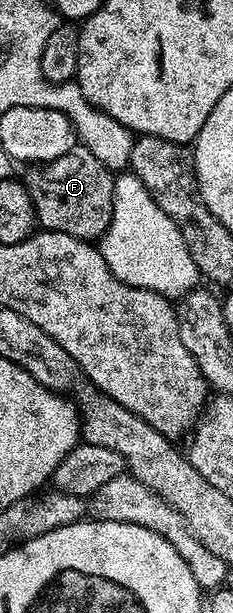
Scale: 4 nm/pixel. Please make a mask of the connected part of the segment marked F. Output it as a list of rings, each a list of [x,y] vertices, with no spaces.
[[[77,146],[70,153],[64,154],[55,160],[47,160],[41,165],[43,168],[34,168],[27,176],[24,183],[34,199],[34,214],[37,223],[47,232],[63,232],[74,236],[78,240],[97,241],[108,230],[114,213],[114,182],[115,173],[96,158],[89,148]]]

